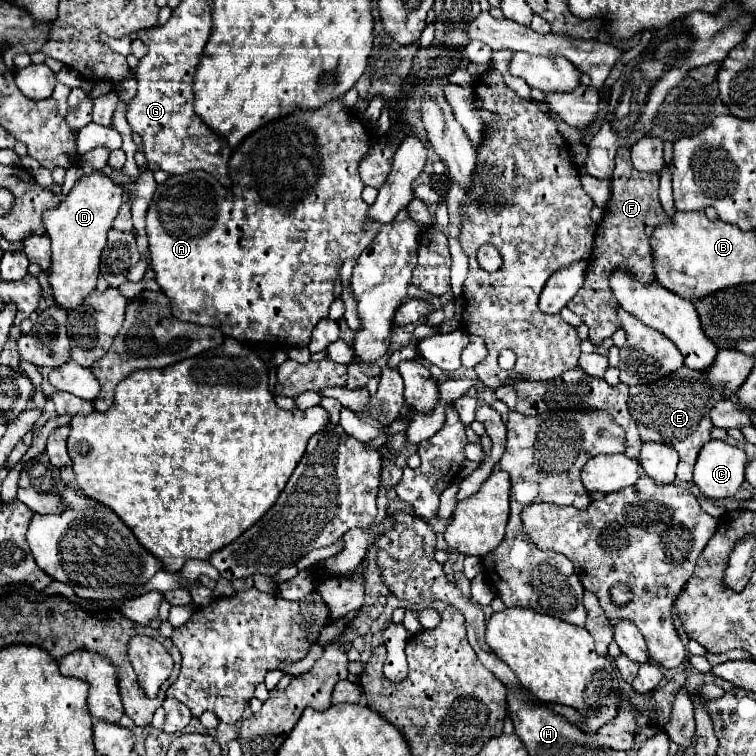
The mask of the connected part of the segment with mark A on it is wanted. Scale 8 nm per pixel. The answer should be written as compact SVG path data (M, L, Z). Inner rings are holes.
M340 100L328 102L328 106L314 110L314 112L302 112L296 110L288 118L280 118L276 122L266 124L264 128L256 130L252 136L248 136L232 154L230 158L230 180L232 186L222 188L212 176L206 172L188 172L182 176L170 176L166 182L158 184L150 208L146 212L146 234L150 242L150 258L152 258L152 270L154 280L158 282L160 290L170 298L172 314L178 320L200 324L200 326L218 326L226 336L236 338L238 342L274 342L280 346L306 346L310 342L310 334L314 326L328 316L328 308L334 300L334 280L340 262L346 258L358 258L366 246L372 244L372 238L378 234L380 226L372 226L372 222L366 220L368 204L362 202L362 180L358 174L358 164L368 154L372 144L372 132L362 126L362 122L352 122L352 114L342 106ZM368 224L368 230L364 232L362 226Z

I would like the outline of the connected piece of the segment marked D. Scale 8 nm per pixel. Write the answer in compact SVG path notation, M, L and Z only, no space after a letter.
M100 172L88 174L76 182L72 192L54 210L46 210L42 216L48 238L52 240L52 264L48 268L48 284L56 306L64 310L78 308L84 298L96 288L100 274L100 254L106 246L106 232L122 204L122 188Z

